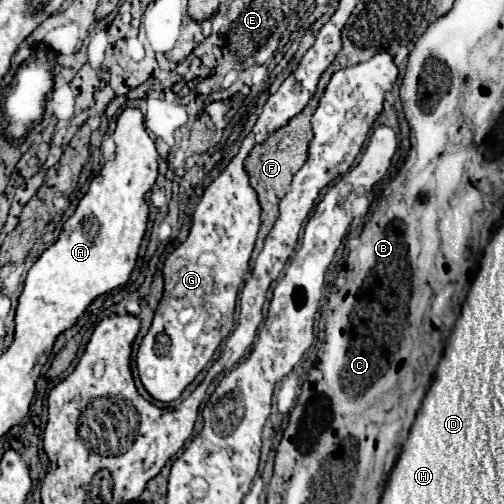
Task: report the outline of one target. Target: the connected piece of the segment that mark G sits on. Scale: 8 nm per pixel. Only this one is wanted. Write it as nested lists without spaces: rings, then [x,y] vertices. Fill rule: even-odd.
[[[244,140],[240,152],[226,170],[204,190],[194,210],[188,238],[164,264],[164,298],[156,308],[152,328],[138,350],[140,380],[148,394],[160,402],[180,398],[234,326],[238,288],[248,272],[248,262],[260,230],[262,208],[254,188],[246,190],[248,172],[244,168],[244,160],[254,146],[256,144],[250,144],[250,140]],[[188,306],[194,306],[196,312],[190,322],[184,324],[180,312]]]

